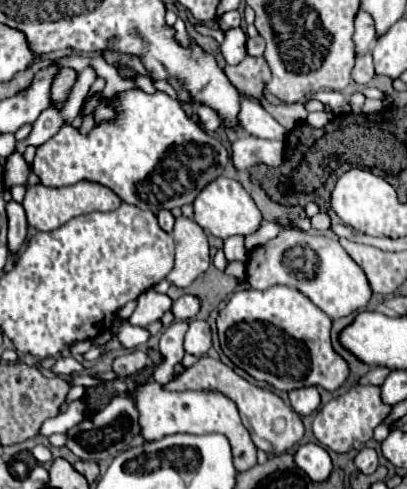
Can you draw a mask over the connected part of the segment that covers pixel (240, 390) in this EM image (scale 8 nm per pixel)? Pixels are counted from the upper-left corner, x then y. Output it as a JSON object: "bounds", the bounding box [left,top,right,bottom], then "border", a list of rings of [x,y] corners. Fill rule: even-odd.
{"bounds":[166,356,304,456],"border":[[[202,356],[194,366],[186,368],[182,374],[172,378],[166,384],[166,388],[168,390],[218,390],[218,392],[226,394],[230,400],[234,400],[238,404],[242,424],[250,432],[250,438],[252,438],[254,446],[264,450],[270,456],[278,456],[278,454],[288,452],[304,436],[304,426],[302,426],[300,416],[280,396],[276,396],[276,394],[272,394],[272,392],[268,392],[264,388],[258,388],[258,386],[246,382],[232,368],[228,368],[226,364],[222,364],[220,360],[214,360],[210,356]],[[278,420],[286,420],[286,430],[284,432],[278,432],[274,428]]]}

